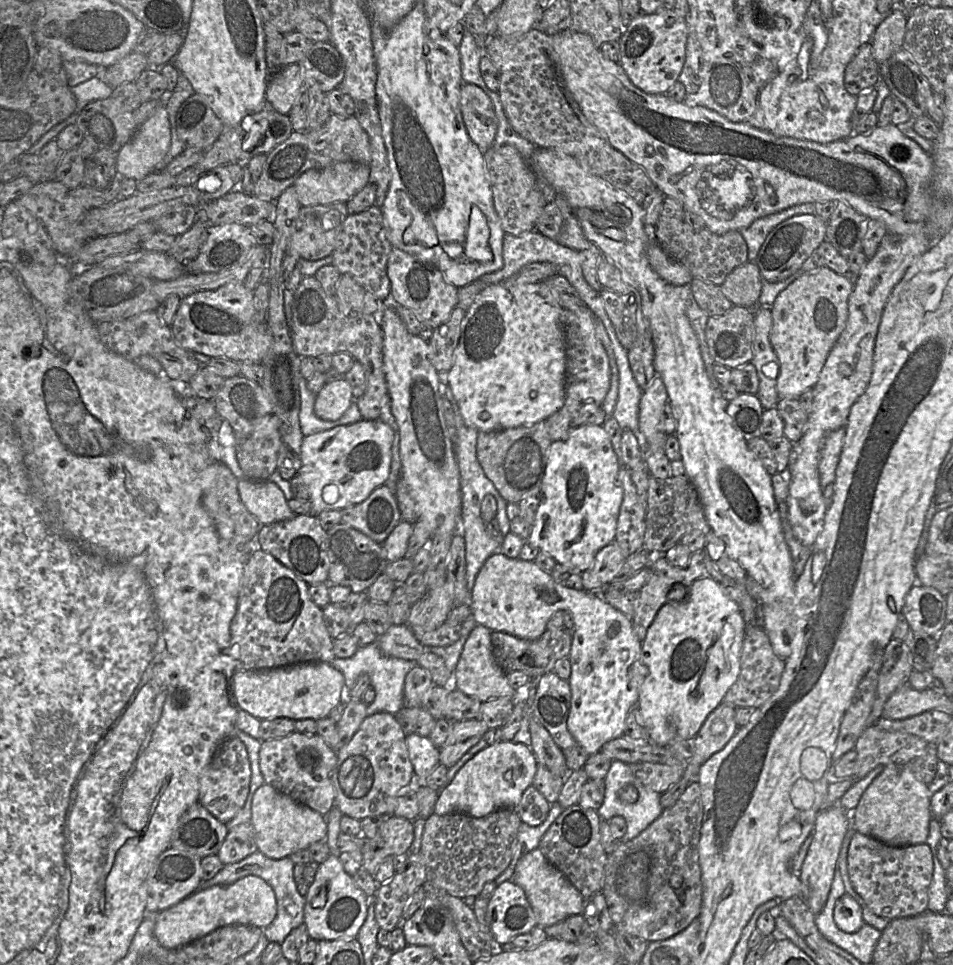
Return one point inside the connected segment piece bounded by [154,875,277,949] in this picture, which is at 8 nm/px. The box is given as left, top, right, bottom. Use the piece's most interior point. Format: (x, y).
(251, 901)

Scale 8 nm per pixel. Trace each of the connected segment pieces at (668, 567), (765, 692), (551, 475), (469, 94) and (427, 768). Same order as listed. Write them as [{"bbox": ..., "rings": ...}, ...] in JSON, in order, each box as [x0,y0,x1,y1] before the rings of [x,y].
[{"bbox":[632,549,706,642],"rings":[[[704,549],[692,553],[686,567],[670,564],[664,555],[655,556],[649,565],[651,576],[640,590],[632,618],[633,630],[641,642],[660,609],[668,602],[672,585],[682,583],[690,587],[695,580],[706,575]]]},{"bbox":[723,624,785,707],"rings":[[[749,624],[745,631],[740,659],[740,673],[736,682],[726,693],[723,702],[733,707],[755,707],[763,705],[777,690],[785,660],[773,651],[770,640],[760,624]]]},{"bbox":[526,425,623,572],"rings":[[[580,425],[572,429],[565,439],[552,442],[541,486],[542,500],[526,541],[551,555],[557,563],[570,566],[576,572],[586,571],[592,565],[597,552],[615,538],[623,500],[619,470],[620,466],[609,435],[601,425]]]},{"bbox":[459,82,498,151],"rings":[[[462,82],[459,104],[470,139],[482,151],[487,150],[494,143],[498,128],[492,100],[479,86]]]},{"bbox":[406,734,439,778],"rings":[[[410,734],[406,736],[410,761],[414,768],[415,778],[427,776],[439,762],[439,748],[429,737]]]}]

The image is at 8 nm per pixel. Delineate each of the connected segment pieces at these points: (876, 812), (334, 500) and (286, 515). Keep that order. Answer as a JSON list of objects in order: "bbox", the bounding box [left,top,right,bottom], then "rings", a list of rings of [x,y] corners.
[{"bbox":[850,764,932,847],"rings":[[[888,764],[865,790],[854,812],[850,813],[852,827],[855,831],[889,846],[901,847],[926,843],[932,817],[931,796],[928,785],[918,780],[908,768],[897,764]]]},{"bbox":[296,420,394,516],"rings":[[[364,420],[334,427],[305,436],[301,446],[301,467],[296,474],[307,487],[310,495],[311,513],[318,516],[325,510],[342,510],[363,502],[373,490],[386,484],[390,475],[391,448],[394,431],[378,420]]]},{"bbox":[238,479,296,525],"rings":[[[239,479],[238,492],[245,507],[262,525],[289,520],[296,516],[288,507],[283,492],[269,480]]]}]

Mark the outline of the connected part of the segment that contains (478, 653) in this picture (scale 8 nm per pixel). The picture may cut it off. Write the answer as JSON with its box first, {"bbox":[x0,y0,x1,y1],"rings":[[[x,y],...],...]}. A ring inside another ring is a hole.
{"bbox":[451,625,517,703],"rings":[[[476,625],[471,631],[453,673],[451,685],[467,696],[478,699],[481,703],[501,697],[514,699],[515,702],[517,701],[517,692],[509,685],[507,674],[496,662],[491,643],[491,632],[483,625]]]}

